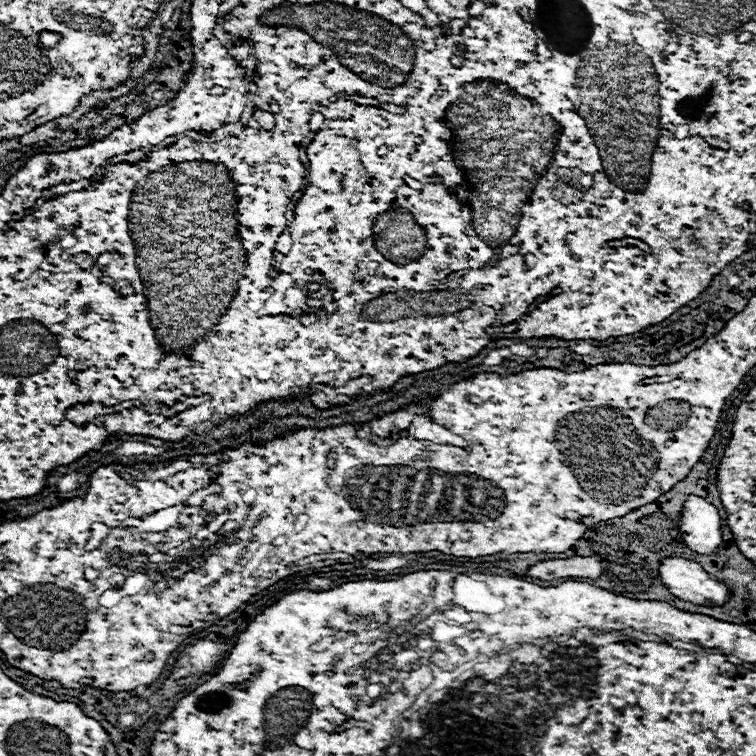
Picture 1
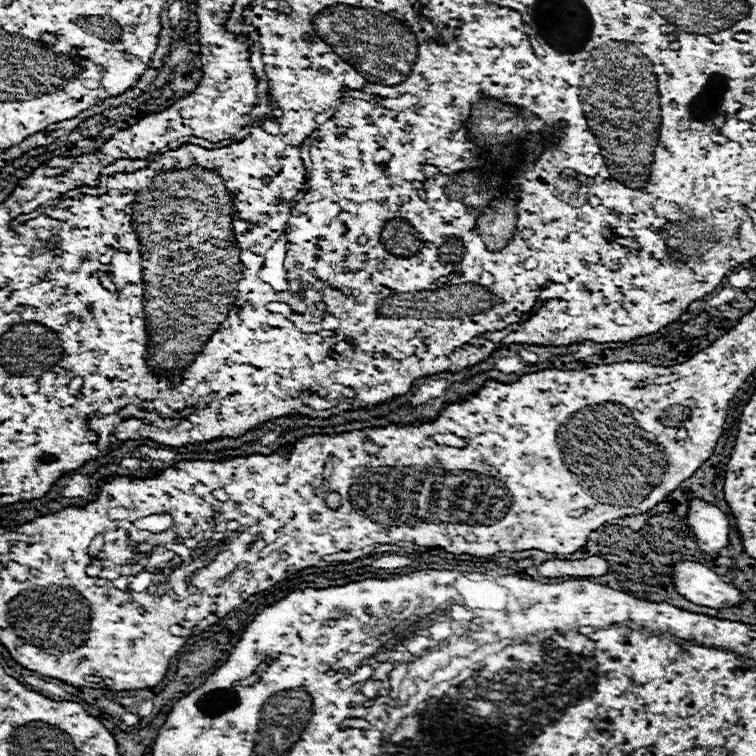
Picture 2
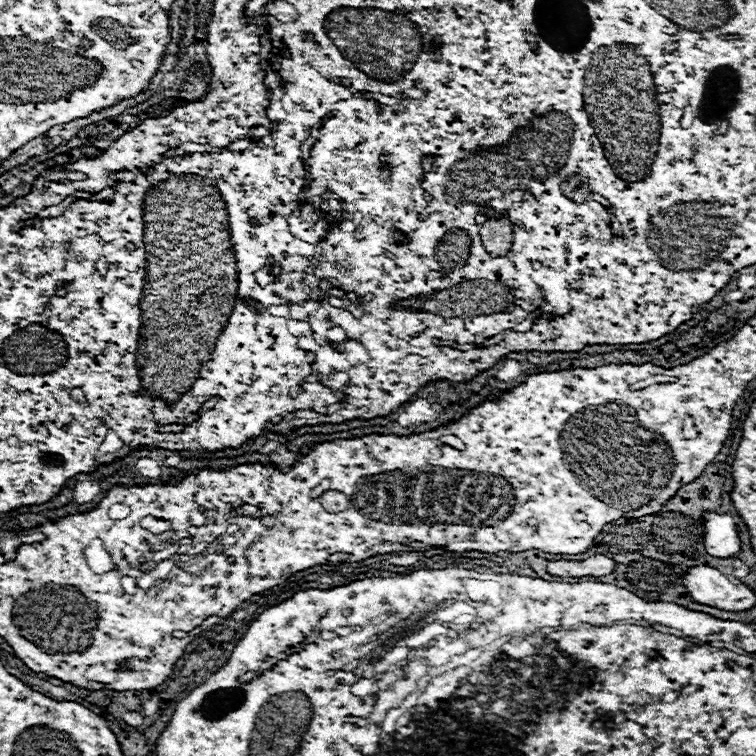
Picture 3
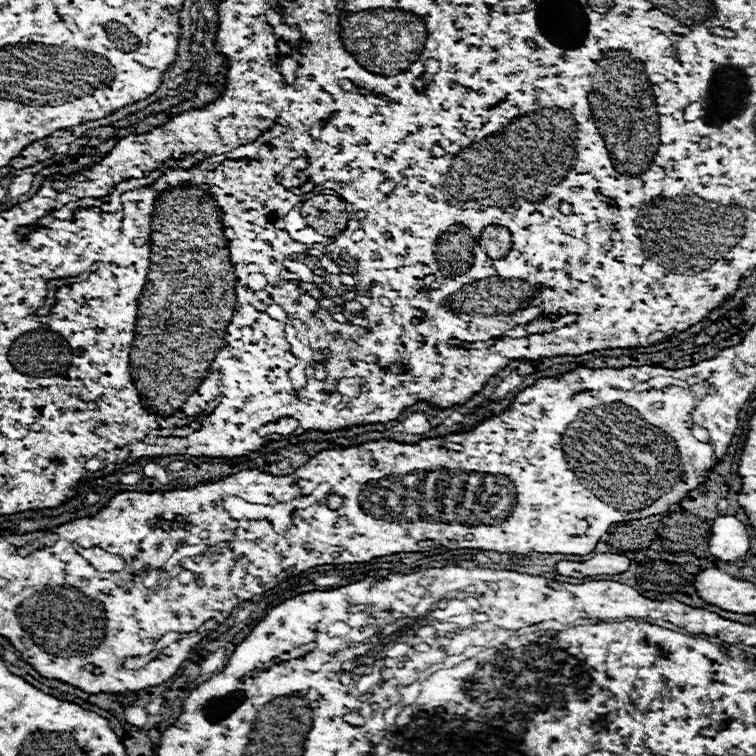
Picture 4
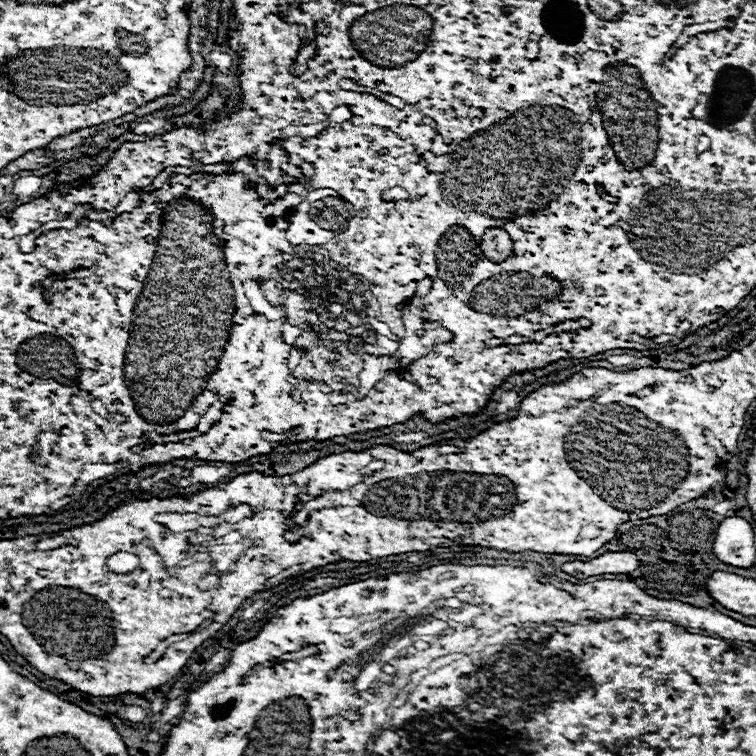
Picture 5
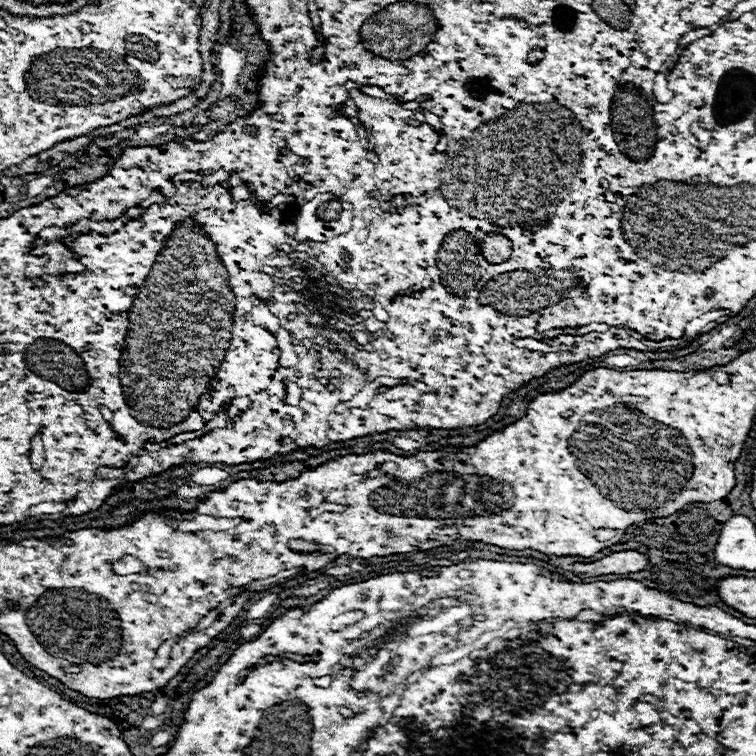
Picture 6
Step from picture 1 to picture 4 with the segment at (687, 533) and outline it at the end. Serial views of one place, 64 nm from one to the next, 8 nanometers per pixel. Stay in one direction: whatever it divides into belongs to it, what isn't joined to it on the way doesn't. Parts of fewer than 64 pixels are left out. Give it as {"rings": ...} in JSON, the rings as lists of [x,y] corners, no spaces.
{"rings":[[[718,516],[710,532],[708,550],[722,562],[736,562],[750,550],[746,526],[736,516]]]}

